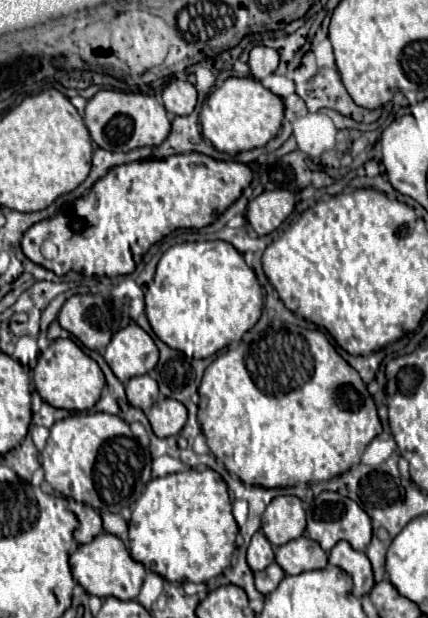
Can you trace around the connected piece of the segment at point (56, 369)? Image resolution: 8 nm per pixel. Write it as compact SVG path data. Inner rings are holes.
M56 338L48 346L46 352L40 354L38 364L34 368L34 384L38 394L42 396L44 402L56 406L56 408L66 408L66 410L90 410L100 398L100 392L106 384L106 378L90 356L82 352L82 348L70 340L70 338Z

